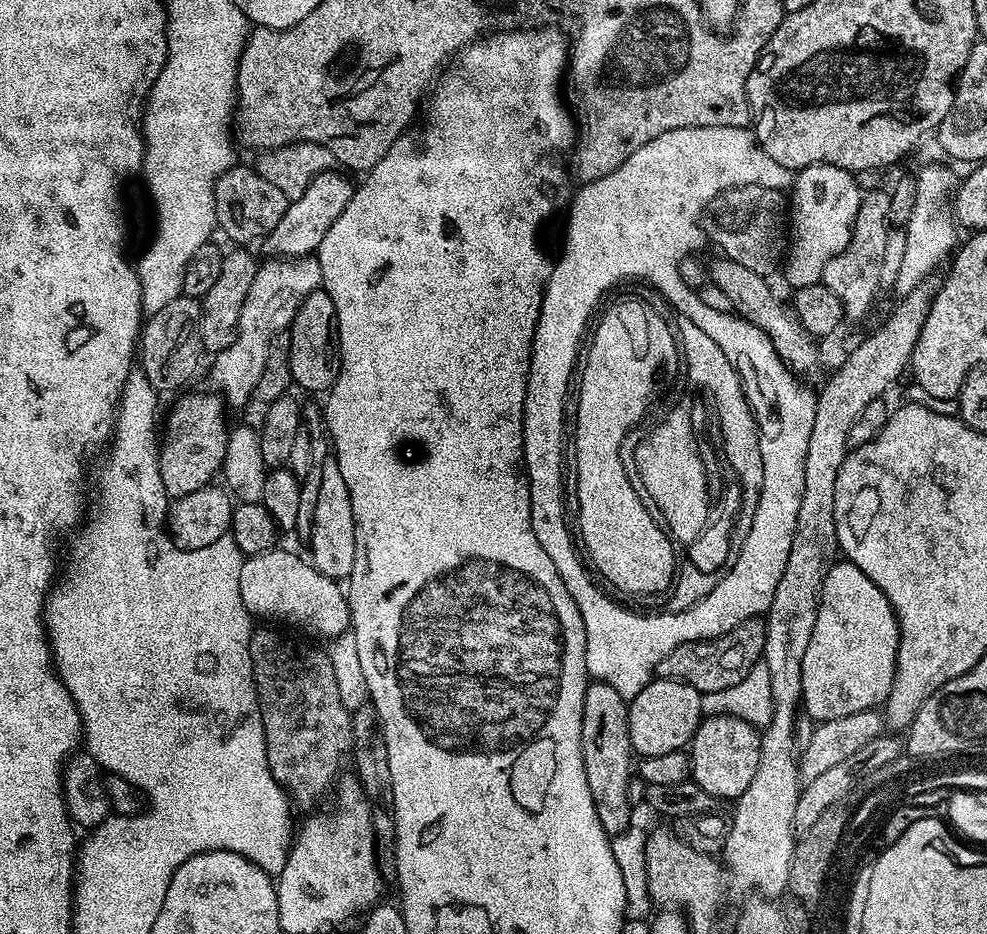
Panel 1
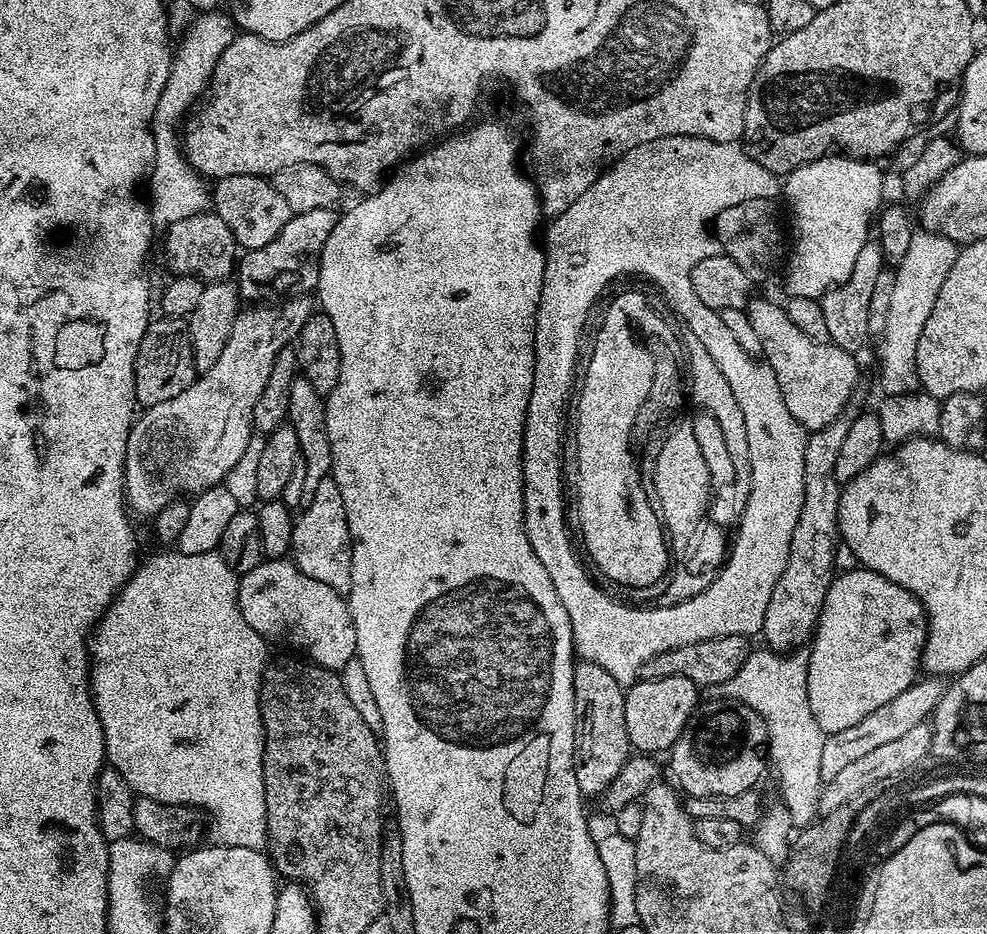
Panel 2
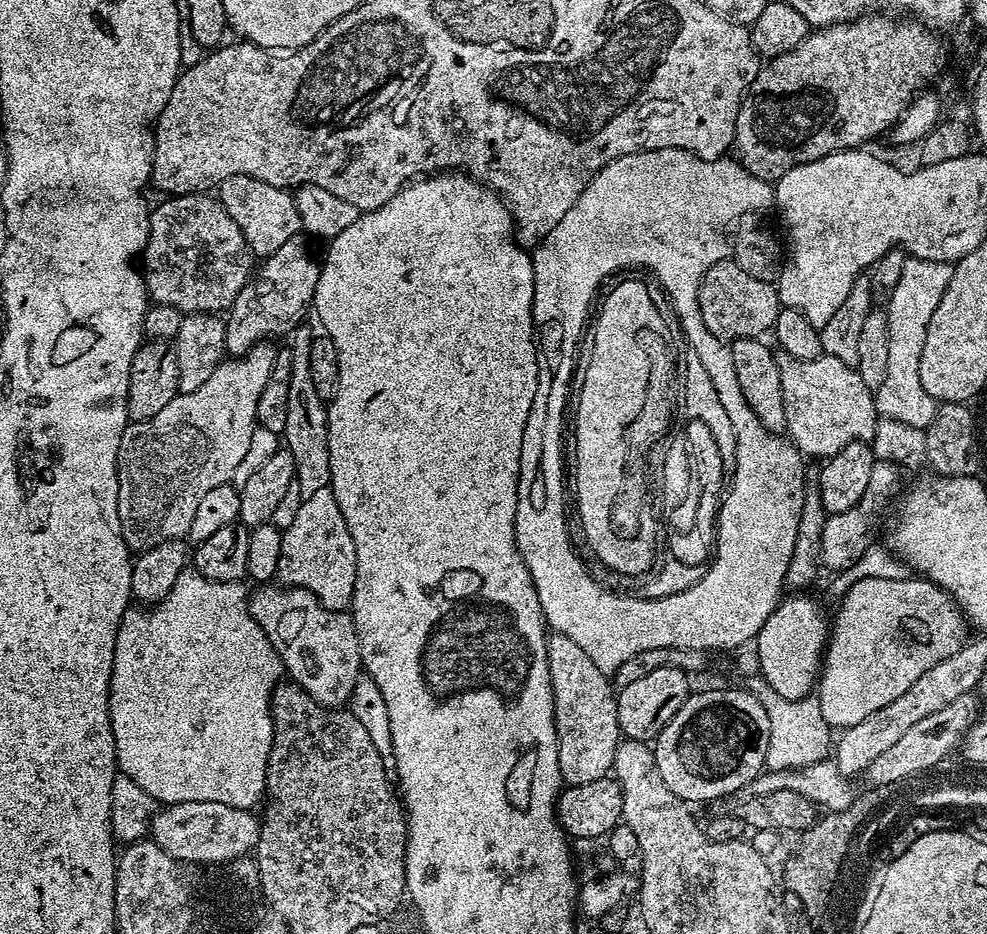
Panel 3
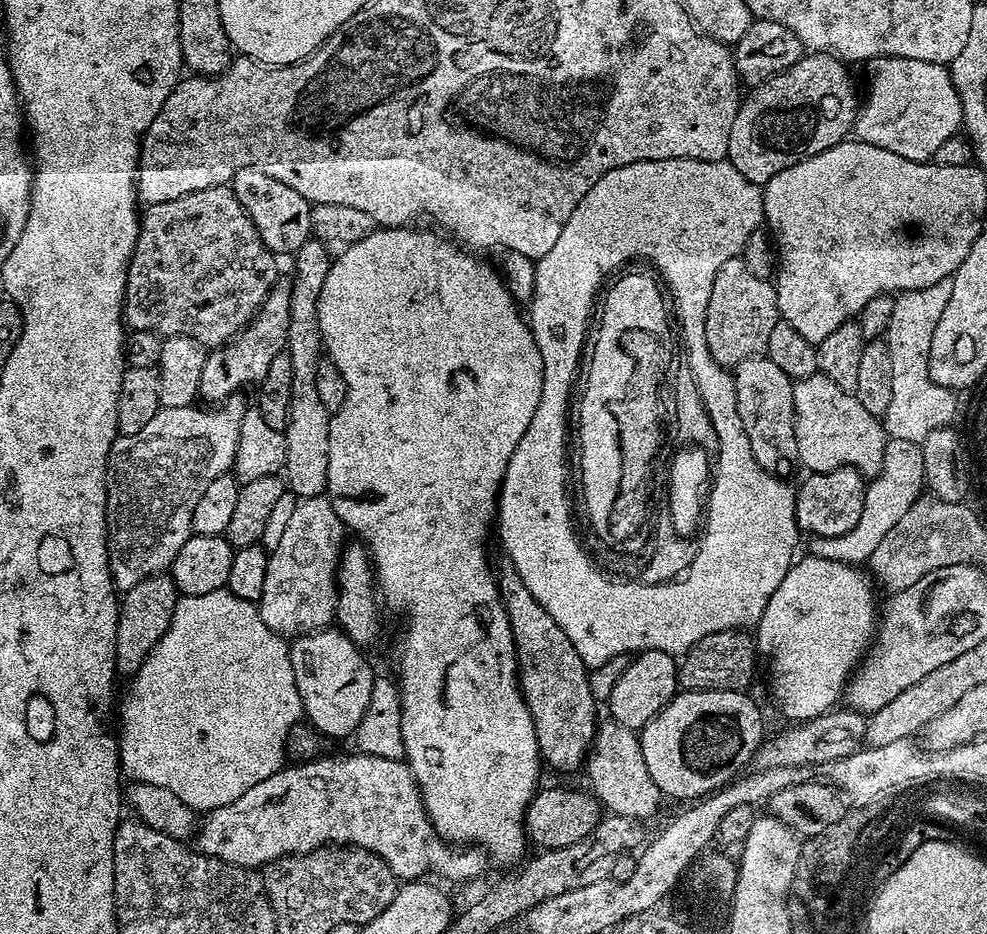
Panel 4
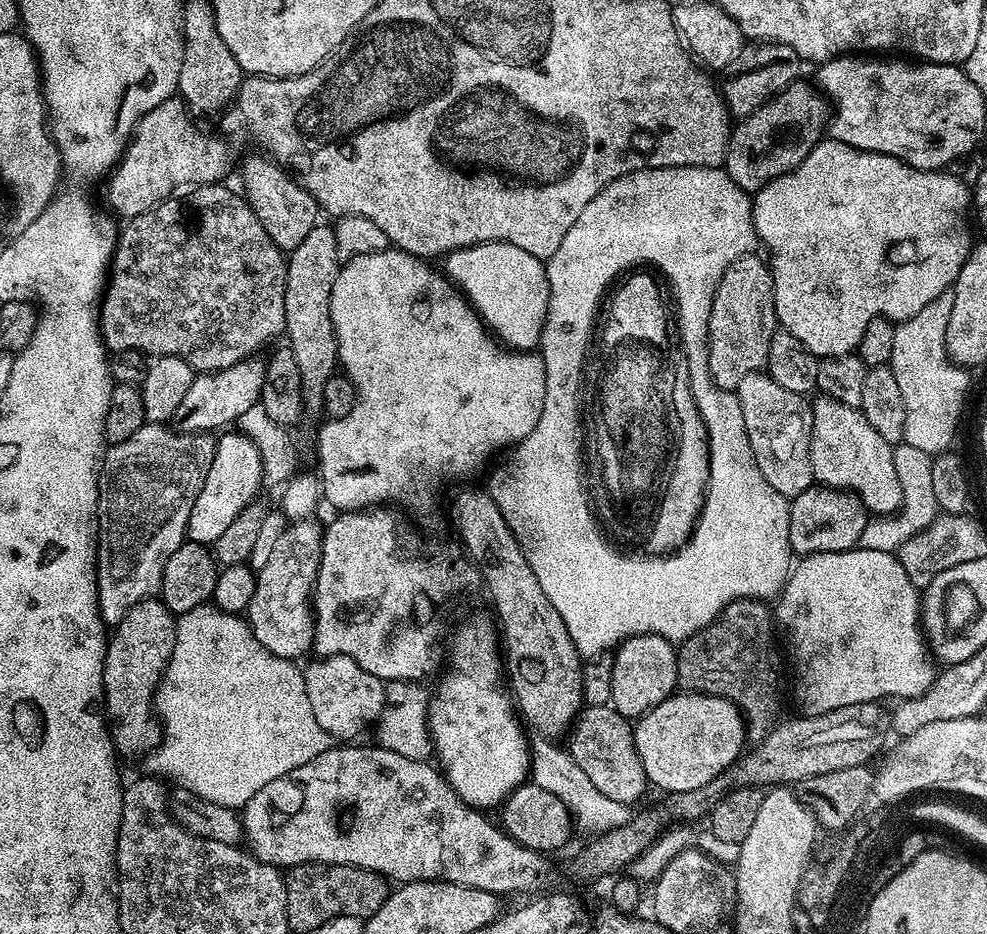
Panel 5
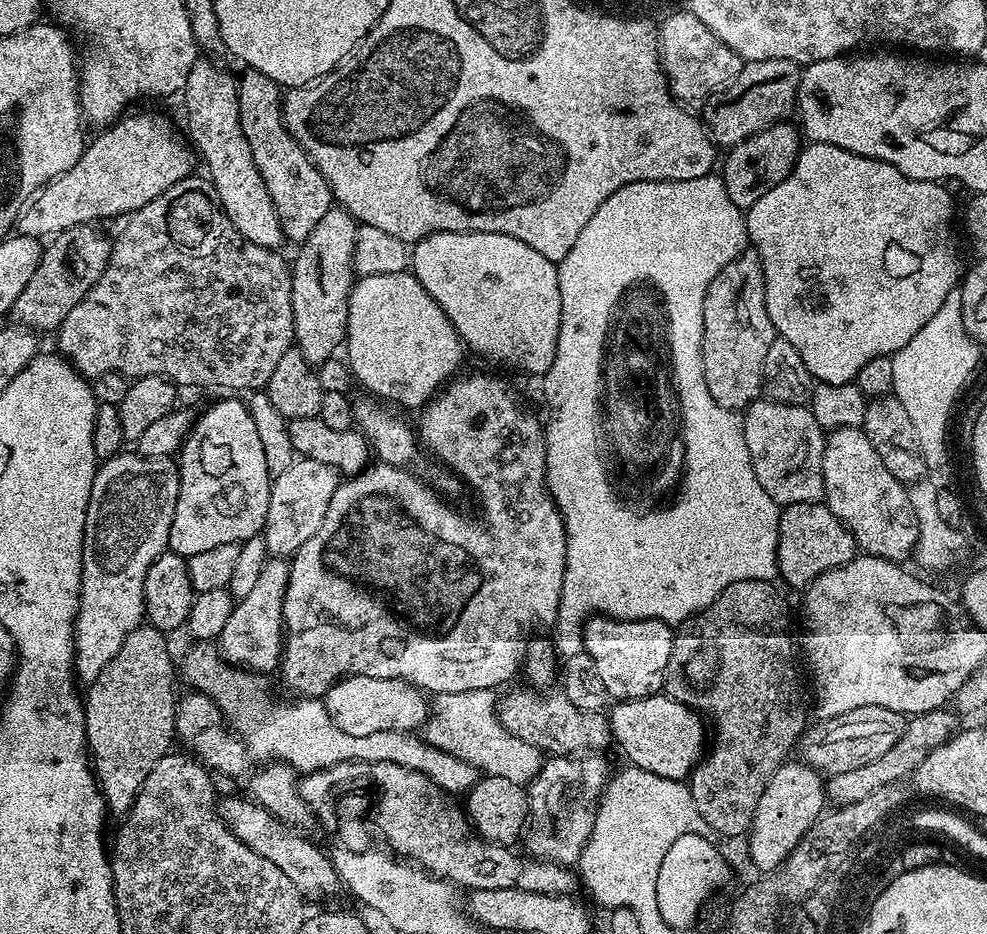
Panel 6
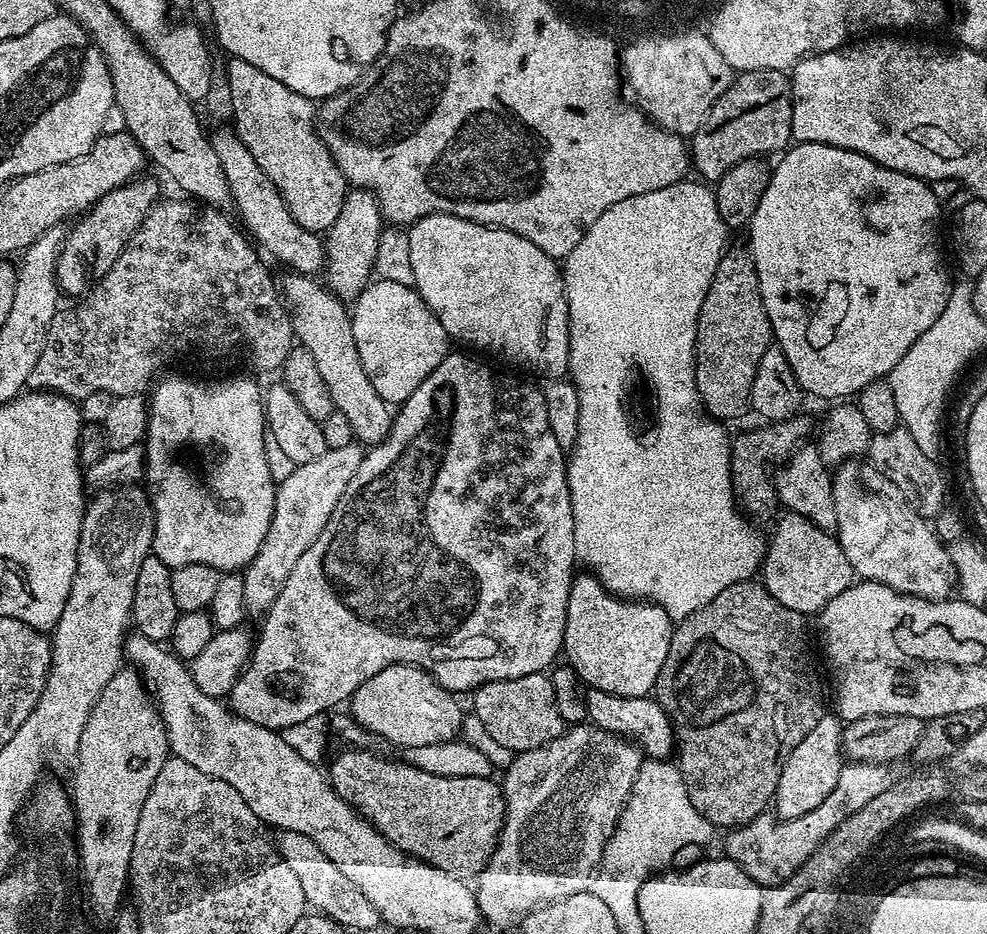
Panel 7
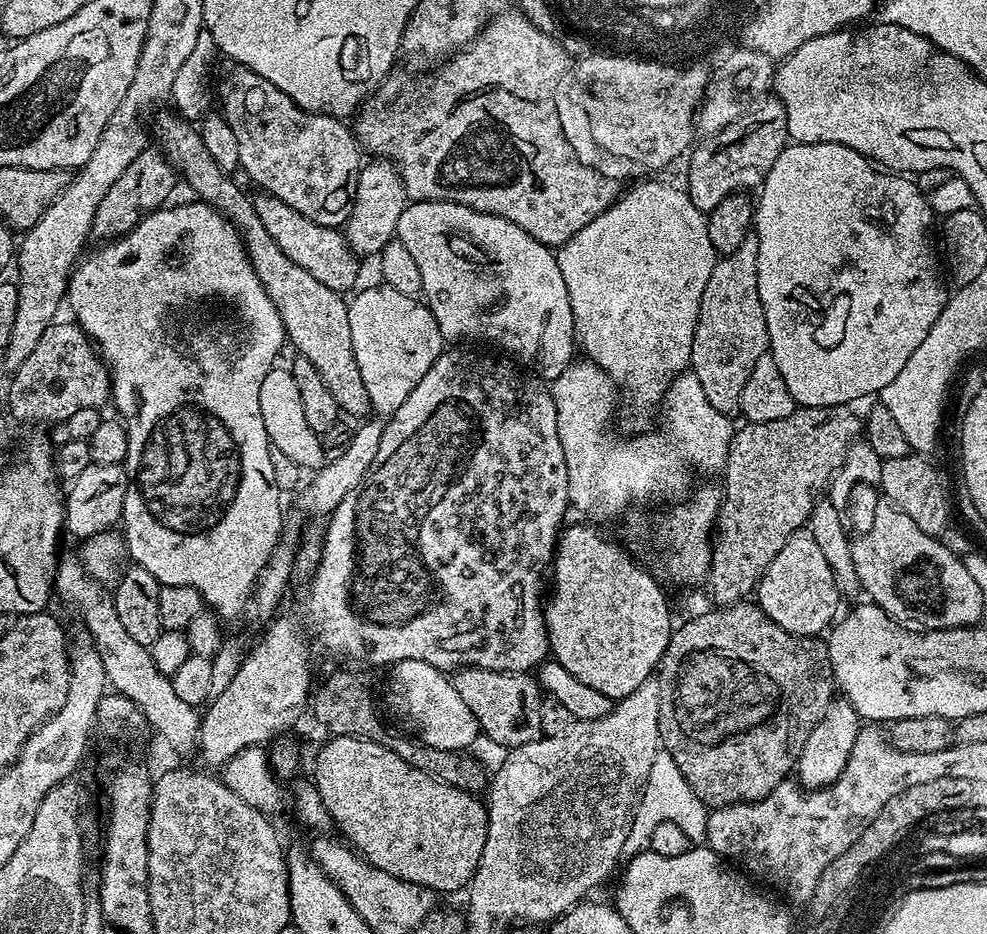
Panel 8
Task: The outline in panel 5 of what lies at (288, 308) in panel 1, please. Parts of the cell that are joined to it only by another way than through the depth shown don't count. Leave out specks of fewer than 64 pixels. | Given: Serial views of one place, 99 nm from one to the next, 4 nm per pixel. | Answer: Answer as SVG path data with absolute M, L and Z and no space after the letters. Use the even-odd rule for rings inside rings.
M147 422L131 438L126 438L126 442L118 442L105 451L98 481L100 501L96 504L96 589L98 590L100 618L105 625L115 626L120 624L122 618L126 618L126 614L134 605L155 597L159 593L164 563L168 561L170 554L174 554L174 550L178 550L178 546L186 543L190 510L202 490L202 482L206 482L206 474L210 470L210 462L215 453L216 440L211 435L203 432L175 432L171 427L164 424L150 424Z

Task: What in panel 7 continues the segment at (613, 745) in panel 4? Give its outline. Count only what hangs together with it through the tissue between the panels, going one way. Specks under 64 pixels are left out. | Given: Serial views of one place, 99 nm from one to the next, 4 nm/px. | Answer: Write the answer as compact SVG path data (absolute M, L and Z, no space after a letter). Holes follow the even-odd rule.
M545 673L526 674L522 678L486 682L471 693L474 717L499 745L519 754L558 738L566 724L560 719L555 704L551 679Z

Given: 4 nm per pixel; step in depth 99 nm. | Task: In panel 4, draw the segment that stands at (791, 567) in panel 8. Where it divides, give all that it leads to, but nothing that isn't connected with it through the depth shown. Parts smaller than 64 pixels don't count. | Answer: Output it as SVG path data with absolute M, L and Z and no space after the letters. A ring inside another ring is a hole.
M839 468L833 472L814 472L805 475L796 493L796 527L809 537L839 538L853 530L862 515L866 501L866 478L857 468Z

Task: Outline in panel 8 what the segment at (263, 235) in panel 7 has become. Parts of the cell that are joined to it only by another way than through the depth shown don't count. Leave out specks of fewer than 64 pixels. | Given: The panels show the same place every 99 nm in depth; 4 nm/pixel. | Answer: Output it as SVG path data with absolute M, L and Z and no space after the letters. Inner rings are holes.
M260 194L260 197L255 197L254 203L258 210L258 218L262 218L262 226L266 226L266 234L270 234L274 242L278 242L282 254L286 254L290 262L298 262L302 270L310 270L312 277L318 278L318 282L330 286L330 290L335 292L348 294L357 287L356 279L360 276L362 260L348 245L348 240L340 228L310 222L306 214L298 214L298 210L286 206L282 198Z

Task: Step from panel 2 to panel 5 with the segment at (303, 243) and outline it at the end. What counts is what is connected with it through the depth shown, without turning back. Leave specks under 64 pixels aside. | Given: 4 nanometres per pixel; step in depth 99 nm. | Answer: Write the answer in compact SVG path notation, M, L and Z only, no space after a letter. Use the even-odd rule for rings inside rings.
M249 358L234 366L226 366L226 370L193 375L190 390L186 390L186 395L182 397L178 410L174 410L170 421L171 427L176 432L212 434L215 433L215 428L224 430L235 425L242 418L242 414L250 410L250 406L260 403L265 367L263 359Z

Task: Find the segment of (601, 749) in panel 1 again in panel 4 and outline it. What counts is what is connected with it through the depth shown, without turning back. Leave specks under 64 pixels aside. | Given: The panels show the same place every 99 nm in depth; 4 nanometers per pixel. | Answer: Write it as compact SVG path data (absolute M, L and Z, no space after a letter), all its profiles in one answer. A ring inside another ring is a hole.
M507 562L501 564L501 568L498 568L500 598L504 601L504 608L508 611L508 617L512 623L520 690L524 693L524 700L532 715L536 741L540 747L543 763L547 767L549 764L550 767L557 768L560 772L572 772L579 764L581 767L587 761L598 727L598 719L596 720L598 703L594 694L591 693L589 669L584 667L578 650L574 650L574 646L570 642L570 638L566 638L562 626L558 626L558 622L554 622L554 618L550 618L548 611L536 601L534 594L530 594L530 590L526 590L515 566Z

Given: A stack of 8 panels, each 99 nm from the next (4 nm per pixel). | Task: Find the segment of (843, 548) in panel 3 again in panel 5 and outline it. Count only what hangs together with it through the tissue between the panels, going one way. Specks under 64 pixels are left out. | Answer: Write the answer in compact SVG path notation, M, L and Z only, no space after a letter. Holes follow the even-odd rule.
M900 442L893 447L892 458L900 486L901 507L897 516L876 516L869 519L859 542L861 548L895 553L900 545L903 545L914 533L926 529L939 515L940 509L932 489L931 453Z

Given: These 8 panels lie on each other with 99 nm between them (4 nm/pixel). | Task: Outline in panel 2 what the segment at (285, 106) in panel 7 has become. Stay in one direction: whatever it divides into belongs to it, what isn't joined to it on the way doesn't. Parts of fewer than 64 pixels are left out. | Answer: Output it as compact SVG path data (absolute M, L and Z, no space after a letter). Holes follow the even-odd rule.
M234 174L215 181L210 188L210 204L216 216L222 218L222 222L226 222L226 226L230 226L230 234L234 234L237 245L244 250L261 248L266 246L266 242L274 242L274 238L278 238L278 234L282 234L282 226L286 226L286 222L294 215L290 206L286 206L286 198L282 198L282 194L278 194L271 179L250 174Z

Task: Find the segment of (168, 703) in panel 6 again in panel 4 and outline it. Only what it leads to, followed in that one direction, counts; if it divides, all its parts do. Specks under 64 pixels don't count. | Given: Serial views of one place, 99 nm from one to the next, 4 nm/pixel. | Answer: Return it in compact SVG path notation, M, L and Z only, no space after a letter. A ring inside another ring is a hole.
M157 574L150 578L142 578L138 586L123 593L120 600L120 617L118 618L118 634L116 635L116 671L117 673L135 674L142 662L154 650L154 646L166 634L176 609L178 593L176 583L171 575Z

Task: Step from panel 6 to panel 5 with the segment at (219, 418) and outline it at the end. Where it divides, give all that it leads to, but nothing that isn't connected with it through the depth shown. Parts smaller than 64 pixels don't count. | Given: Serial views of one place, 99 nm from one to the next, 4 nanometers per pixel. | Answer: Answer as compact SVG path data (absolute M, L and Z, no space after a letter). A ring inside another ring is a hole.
M236 430L225 431L221 436L224 437L216 440L216 453L210 462L206 482L202 482L202 490L190 510L187 539L193 544L215 544L218 538L222 538L226 526L230 526L230 522L242 514L244 507L257 499L256 491L262 488L264 475L258 446Z

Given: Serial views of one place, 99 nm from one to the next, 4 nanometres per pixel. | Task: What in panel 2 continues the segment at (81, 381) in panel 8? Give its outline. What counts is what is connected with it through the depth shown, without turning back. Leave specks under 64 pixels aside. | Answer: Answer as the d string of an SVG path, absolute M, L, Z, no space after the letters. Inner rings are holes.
M205 210L181 220L173 220L167 228L164 260L172 271L170 273L176 276L197 276L204 282L227 280L233 275L238 264L238 245L234 234L230 234L230 226L226 226L226 222L222 222L215 211Z

